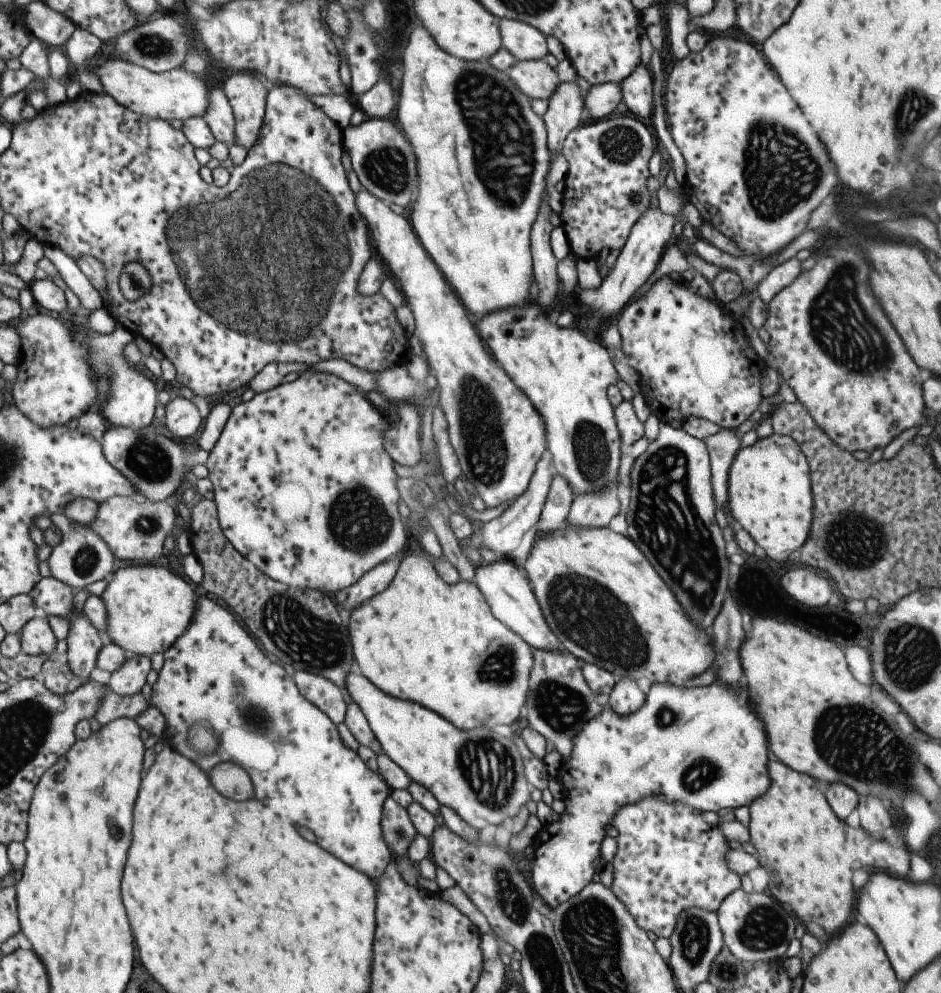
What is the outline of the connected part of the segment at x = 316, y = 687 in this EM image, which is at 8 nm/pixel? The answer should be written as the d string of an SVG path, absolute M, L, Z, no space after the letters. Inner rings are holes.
M301 670L290 671L290 675L301 693L315 708L325 713L325 716L337 726L343 723L347 700L336 684L327 678Z

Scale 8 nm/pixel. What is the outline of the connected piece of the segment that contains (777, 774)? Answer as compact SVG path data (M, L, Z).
M769 762L769 792L757 796L747 806L749 822L747 830L749 843L756 850L753 857L769 876L766 892L785 907L798 922L817 922L827 934L837 934L853 919L853 882L851 872L859 868L869 868L875 872L885 872L889 876L905 880L909 874L909 853L905 847L890 845L882 836L873 838L861 828L853 830L833 816L833 810L817 788L817 782L805 773L791 770L781 762Z

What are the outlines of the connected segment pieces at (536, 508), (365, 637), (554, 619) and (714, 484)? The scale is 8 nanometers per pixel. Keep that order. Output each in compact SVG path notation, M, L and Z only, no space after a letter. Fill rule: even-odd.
M547 454L543 455L541 460L537 462L537 466L528 482L527 488L525 488L525 492L519 495L509 508L505 508L505 512L501 516L497 516L497 518L483 523L483 526L479 530L473 531L473 534L469 538L458 541L458 544L461 544L461 546L472 546L473 548L487 548L497 558L505 558L509 552L513 552L519 546L523 534L539 520L541 508L543 502L545 502L545 496L547 490L549 490L551 478L553 478L553 472L550 458Z
M401 554L395 576L385 592L367 602L349 616L349 644L361 675L381 692L399 700L419 702L459 730L477 726L493 728L522 716L527 676L533 664L532 647L491 614L474 582L457 581L448 585L437 574L429 557Z
M561 522L557 530L541 534L539 538L534 532L522 572L530 582L545 624L559 646L580 662L607 670L615 679L645 678L651 683L687 684L699 676L699 668L703 672L713 664L709 634L703 630L699 632L699 628L687 618L681 604L653 572L651 564L641 556L635 544L607 527L569 528Z
M720 428L703 441L710 460L711 490L715 494L715 504L726 511L728 504L727 474L731 460L740 448L741 440L735 436L735 428Z

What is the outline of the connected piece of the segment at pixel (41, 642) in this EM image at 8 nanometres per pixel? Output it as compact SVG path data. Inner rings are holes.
M38 611L18 633L20 652L29 656L52 656L56 639L49 628L47 615Z

